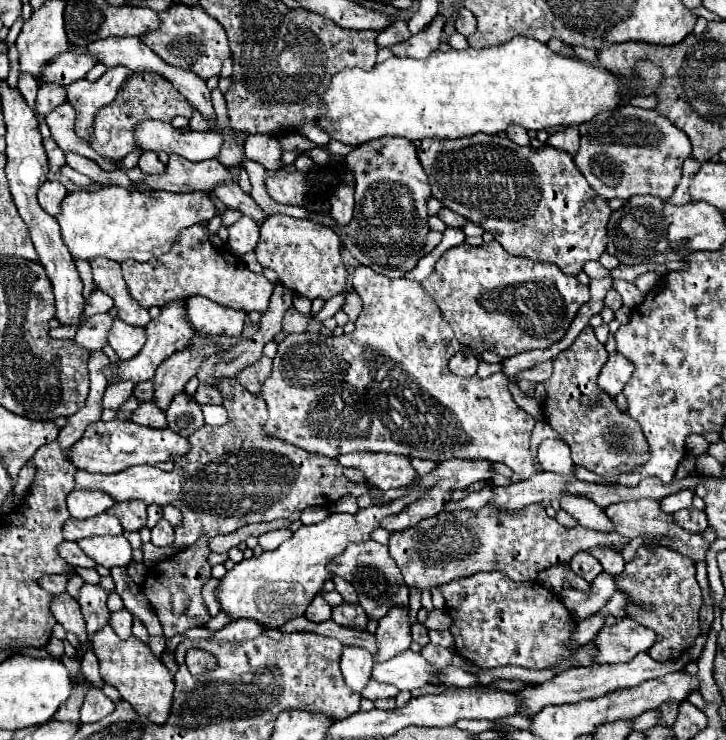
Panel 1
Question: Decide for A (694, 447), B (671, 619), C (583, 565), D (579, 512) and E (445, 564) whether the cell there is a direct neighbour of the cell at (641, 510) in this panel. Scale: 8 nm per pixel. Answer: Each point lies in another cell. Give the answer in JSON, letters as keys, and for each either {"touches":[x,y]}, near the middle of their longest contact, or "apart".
{"A":"apart","B":{"touches":[671,548]},"C":"apart","D":{"touches":[609,520]},"E":{"touches":[623,535]}}

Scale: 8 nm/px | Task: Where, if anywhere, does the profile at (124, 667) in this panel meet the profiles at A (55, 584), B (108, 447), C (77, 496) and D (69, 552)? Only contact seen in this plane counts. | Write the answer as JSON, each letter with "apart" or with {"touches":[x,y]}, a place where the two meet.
{"A":"apart","B":"apart","C":"apart","D":"apart"}

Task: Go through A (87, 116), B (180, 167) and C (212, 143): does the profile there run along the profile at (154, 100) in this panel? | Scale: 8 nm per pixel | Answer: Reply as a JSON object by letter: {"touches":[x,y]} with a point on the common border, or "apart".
{"A":{"touches":[105,105]},"B":"apart","C":{"touches":[144,120]}}

